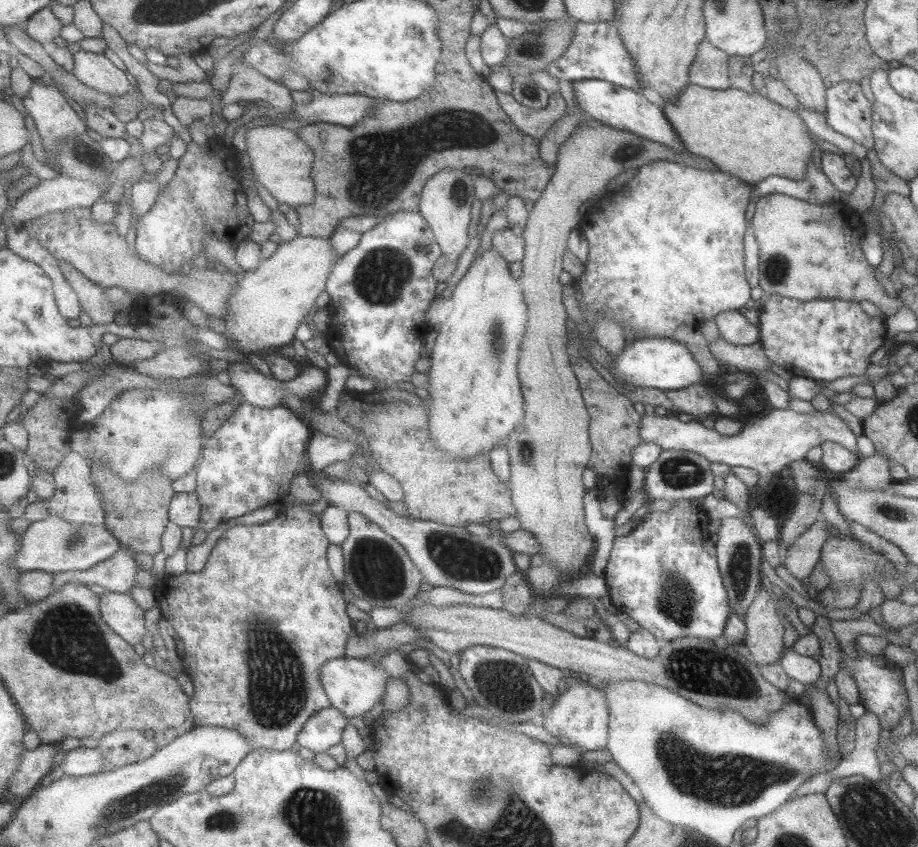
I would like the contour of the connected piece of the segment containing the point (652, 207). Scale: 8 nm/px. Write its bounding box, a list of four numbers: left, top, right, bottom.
[575,160,753,340]

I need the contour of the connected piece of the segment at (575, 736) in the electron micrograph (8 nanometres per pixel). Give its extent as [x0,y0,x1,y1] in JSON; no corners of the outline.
[536,672,609,750]

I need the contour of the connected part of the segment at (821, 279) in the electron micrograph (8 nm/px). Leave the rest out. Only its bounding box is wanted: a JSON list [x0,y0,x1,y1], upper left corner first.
[753,194,900,316]

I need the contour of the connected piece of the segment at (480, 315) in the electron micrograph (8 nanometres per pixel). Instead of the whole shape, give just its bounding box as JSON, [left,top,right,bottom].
[425,246,527,456]

